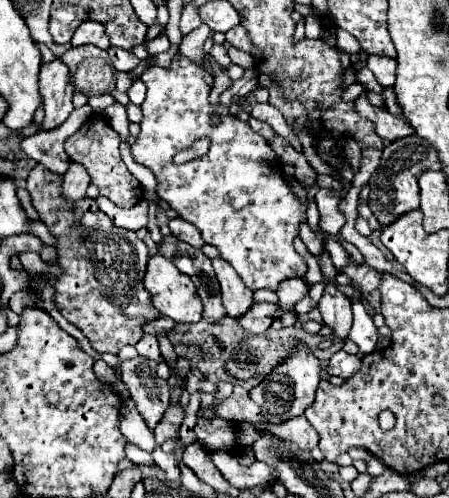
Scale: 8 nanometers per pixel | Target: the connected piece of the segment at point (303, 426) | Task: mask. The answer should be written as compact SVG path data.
M303 415L293 417L293 419L289 419L285 423L279 423L279 425L267 423L267 431L265 433L271 435L271 437L277 437L281 441L293 443L299 449L307 449L307 451L311 451L319 443L317 431L311 427L311 423Z

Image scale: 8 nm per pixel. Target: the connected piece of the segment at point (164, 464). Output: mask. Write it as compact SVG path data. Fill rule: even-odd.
M153 449L151 451L151 457L153 457L153 461L165 471L165 477L167 479L173 479L173 477L179 477L179 459L175 457L175 455L167 455L167 453L163 453L161 449Z

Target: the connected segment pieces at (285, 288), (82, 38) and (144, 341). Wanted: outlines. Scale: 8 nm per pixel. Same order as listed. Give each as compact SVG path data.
M293 277L289 281L281 281L281 287L277 287L277 297L279 297L279 309L283 313L293 313L295 315L295 309L293 305L297 301L301 301L301 297L307 297L309 293L309 285L305 283L303 277Z
M85 21L73 35L71 39L71 45L77 47L77 45L97 45L99 49L107 49L109 47L109 37L105 33L105 27L97 21Z
M145 333L145 335L141 337L141 341L135 345L135 349L139 351L139 355L145 355L145 357L157 361L157 363L163 361L161 351L159 351L159 343L157 343L157 337L155 337L155 335Z

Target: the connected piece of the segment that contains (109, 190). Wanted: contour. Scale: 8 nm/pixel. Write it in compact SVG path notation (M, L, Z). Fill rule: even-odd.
M91 115L81 125L81 129L65 141L65 153L69 155L71 161L81 163L87 169L87 173L91 177L91 183L97 185L99 193L105 195L107 199L111 199L117 207L129 209L129 207L133 207L135 203L139 203L143 199L141 183L129 173L129 169L125 167L125 163L119 155L119 135L109 125L109 121L105 117Z

